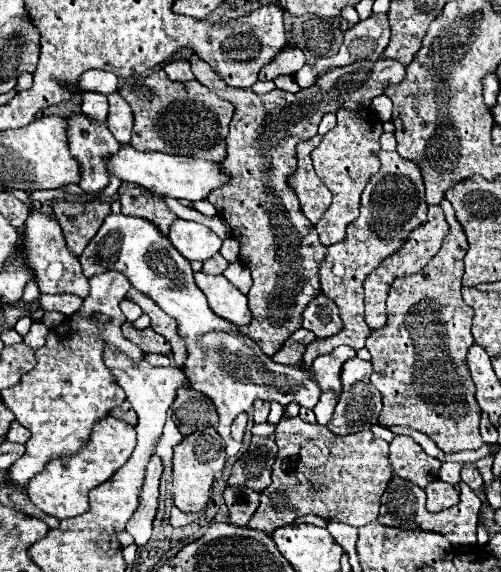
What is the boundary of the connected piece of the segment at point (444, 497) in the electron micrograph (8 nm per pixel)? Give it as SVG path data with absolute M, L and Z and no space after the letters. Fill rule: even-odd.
M435 480L425 488L427 494L427 508L429 512L441 512L445 508L451 508L459 502L459 494L455 490L455 486Z

